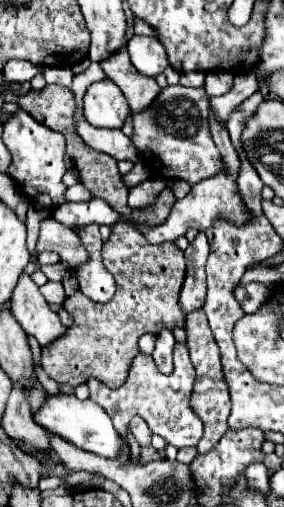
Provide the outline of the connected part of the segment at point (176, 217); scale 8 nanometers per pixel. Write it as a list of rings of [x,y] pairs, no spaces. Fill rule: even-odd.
[[[210,115],[210,129],[212,129],[212,137],[216,147],[220,149],[222,155],[222,163],[226,167],[226,171],[222,171],[222,175],[214,175],[202,183],[196,183],[190,193],[184,199],[178,199],[170,211],[170,217],[166,219],[166,223],[158,225],[158,227],[142,227],[142,233],[146,235],[146,239],[150,243],[162,243],[162,241],[178,241],[182,235],[186,235],[189,229],[196,229],[203,232],[214,225],[214,219],[230,219],[230,223],[244,223],[246,219],[250,219],[250,211],[246,211],[246,207],[242,207],[242,195],[238,195],[238,187],[236,187],[236,179],[238,179],[238,169],[240,169],[240,159],[236,149],[230,143],[230,135],[226,131],[224,125],[220,125],[220,121],[216,119],[216,115]]]

